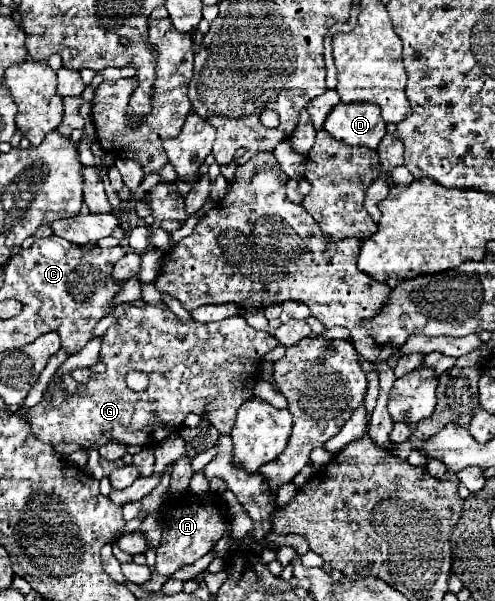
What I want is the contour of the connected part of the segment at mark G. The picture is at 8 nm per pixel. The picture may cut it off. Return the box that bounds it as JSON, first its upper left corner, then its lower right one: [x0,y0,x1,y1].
[25,304,277,448]

